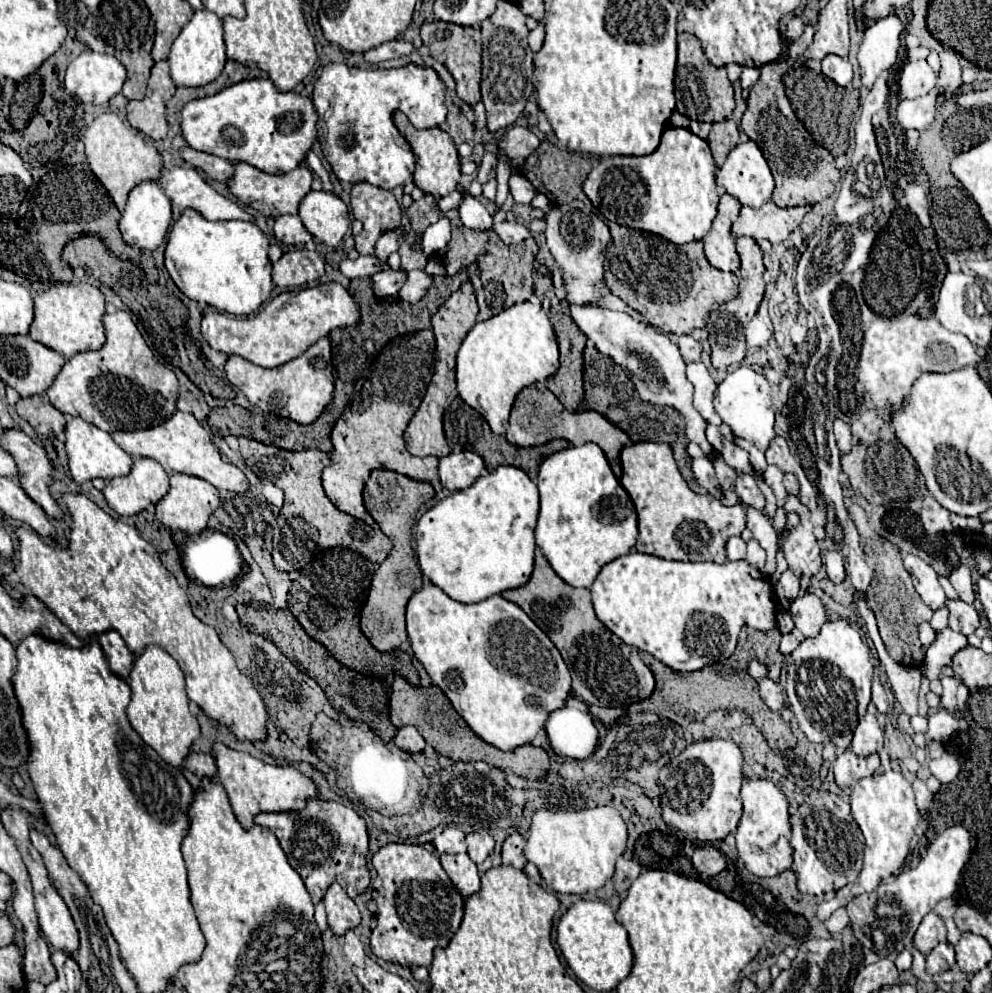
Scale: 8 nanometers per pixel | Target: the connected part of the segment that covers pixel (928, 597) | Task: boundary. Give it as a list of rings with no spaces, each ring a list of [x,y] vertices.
[[[907,554],[903,562],[905,562],[907,572],[913,576],[913,584],[915,584],[917,594],[921,596],[921,600],[927,606],[931,606],[933,610],[945,606],[947,598],[945,598],[945,592],[943,592],[943,588],[939,584],[939,576],[933,570],[933,566],[927,564],[925,560],[921,560],[915,554]]]

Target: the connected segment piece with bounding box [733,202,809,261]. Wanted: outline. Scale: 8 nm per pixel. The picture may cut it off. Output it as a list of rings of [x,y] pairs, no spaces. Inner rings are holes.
[[[765,202],[761,208],[742,206],[737,222],[733,224],[733,232],[737,236],[749,236],[757,240],[763,252],[763,260],[781,261],[788,249],[779,242],[789,238],[807,212],[809,206],[779,208],[773,202]]]

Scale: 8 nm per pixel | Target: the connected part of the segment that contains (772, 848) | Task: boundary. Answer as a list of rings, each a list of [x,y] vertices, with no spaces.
[[[749,778],[743,782],[741,798],[743,798],[743,816],[737,826],[735,838],[737,838],[739,856],[745,862],[745,868],[751,874],[761,878],[771,878],[789,870],[793,864],[793,848],[789,844],[791,814],[789,814],[789,802],[783,790],[771,780]]]

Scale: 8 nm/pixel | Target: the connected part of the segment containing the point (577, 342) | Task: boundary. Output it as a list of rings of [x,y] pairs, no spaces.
[[[551,296],[551,306],[549,306],[549,320],[553,324],[553,330],[557,334],[557,342],[559,342],[559,352],[561,352],[561,366],[559,370],[547,380],[547,388],[559,398],[559,402],[567,408],[567,410],[577,410],[579,402],[583,400],[583,348],[585,348],[585,334],[581,332],[581,328],[573,322],[573,318],[567,314],[567,310],[561,306],[561,302]]]

